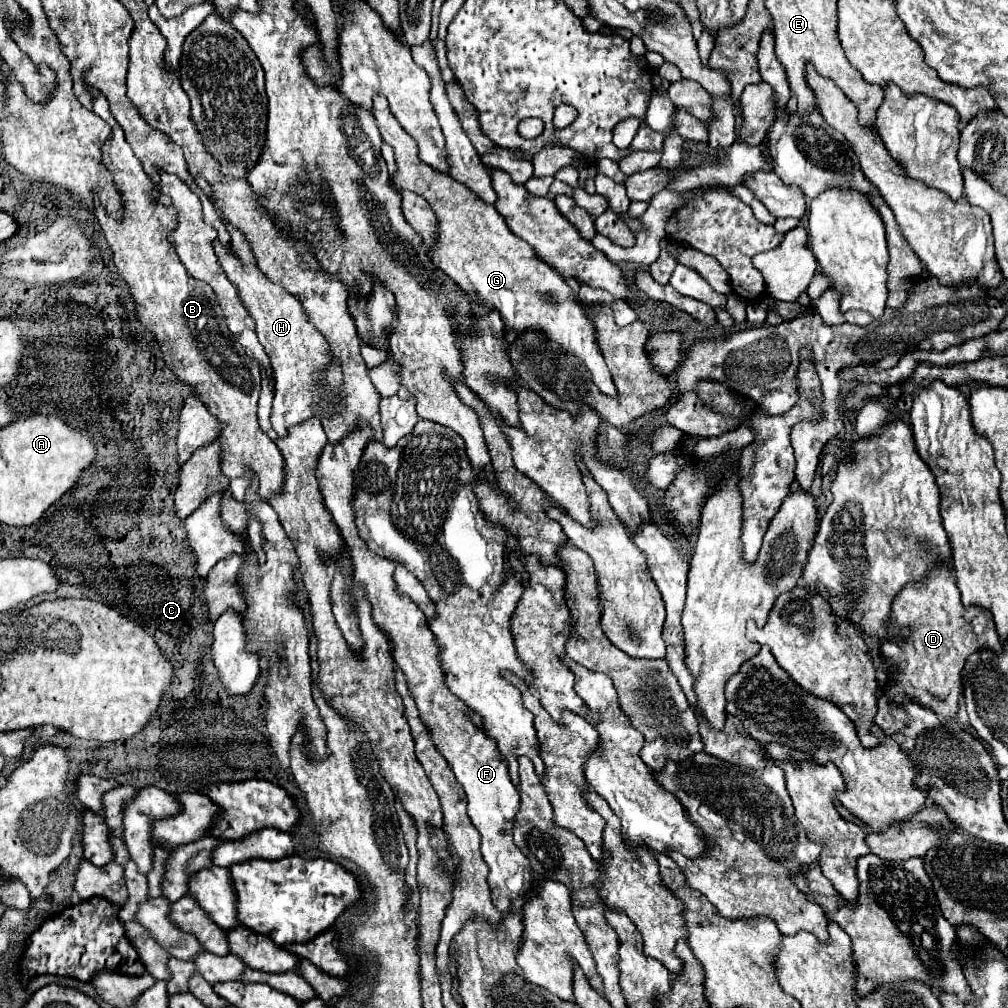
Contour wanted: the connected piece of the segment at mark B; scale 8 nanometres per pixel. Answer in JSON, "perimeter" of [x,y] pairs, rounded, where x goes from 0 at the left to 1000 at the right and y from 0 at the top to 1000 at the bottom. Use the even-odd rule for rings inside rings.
{"perimeter":[[[90,90],[90,92],[94,96],[92,110],[96,114],[100,114],[102,120],[108,122],[110,132],[112,132],[106,146],[102,146],[102,162],[112,172],[114,184],[118,186],[118,189],[122,193],[122,201],[124,201],[124,217],[122,219],[110,217],[104,211],[104,207],[96,207],[94,213],[96,213],[96,219],[102,227],[102,231],[104,231],[104,237],[112,249],[112,261],[116,265],[116,271],[130,287],[130,295],[134,301],[134,313],[140,318],[140,322],[146,324],[154,332],[156,340],[160,342],[164,362],[176,372],[176,376],[180,376],[180,380],[186,380],[191,386],[191,390],[203,400],[203,404],[209,408],[209,412],[213,412],[217,416],[217,420],[221,422],[219,432],[217,432],[219,467],[227,475],[227,485],[229,485],[231,493],[235,497],[241,497],[245,481],[249,477],[249,473],[245,471],[245,463],[249,463],[257,473],[257,493],[261,497],[265,497],[269,489],[279,487],[281,453],[277,451],[275,441],[265,432],[261,432],[261,428],[257,424],[257,416],[255,416],[255,396],[257,396],[257,386],[259,386],[257,364],[253,364],[253,358],[241,348],[241,344],[237,344],[237,340],[233,340],[233,334],[229,332],[229,328],[225,328],[221,309],[219,309],[217,299],[213,297],[213,291],[209,289],[209,285],[205,285],[205,281],[189,275],[186,271],[186,267],[182,265],[182,261],[174,249],[174,243],[168,241],[168,231],[176,223],[174,209],[170,203],[166,203],[160,197],[160,193],[156,191],[156,186],[150,182],[150,178],[142,170],[138,158],[132,154],[128,142],[124,140],[122,128],[118,126],[118,122],[112,118],[112,114],[108,110],[108,102],[106,102],[104,94],[100,94],[98,90]]]}

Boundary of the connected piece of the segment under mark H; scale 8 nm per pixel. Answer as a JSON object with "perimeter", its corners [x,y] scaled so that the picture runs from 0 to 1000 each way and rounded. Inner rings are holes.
{"perimeter":[[[225,223],[225,229],[229,233],[231,249],[227,249],[217,239],[213,239],[213,251],[227,279],[235,285],[241,303],[247,307],[253,318],[255,334],[269,356],[269,364],[273,372],[273,396],[271,396],[269,420],[275,432],[281,434],[285,432],[287,424],[301,420],[311,412],[318,414],[318,404],[322,402],[322,398],[326,394],[332,394],[340,384],[340,368],[334,360],[328,358],[324,350],[322,334],[316,328],[313,328],[313,324],[307,320],[307,314],[303,313],[297,297],[285,291],[279,283],[267,279],[255,267],[253,255],[249,253],[245,239],[237,229],[233,229],[233,225]],[[316,378],[322,378],[324,386],[318,386],[314,382]]]}

